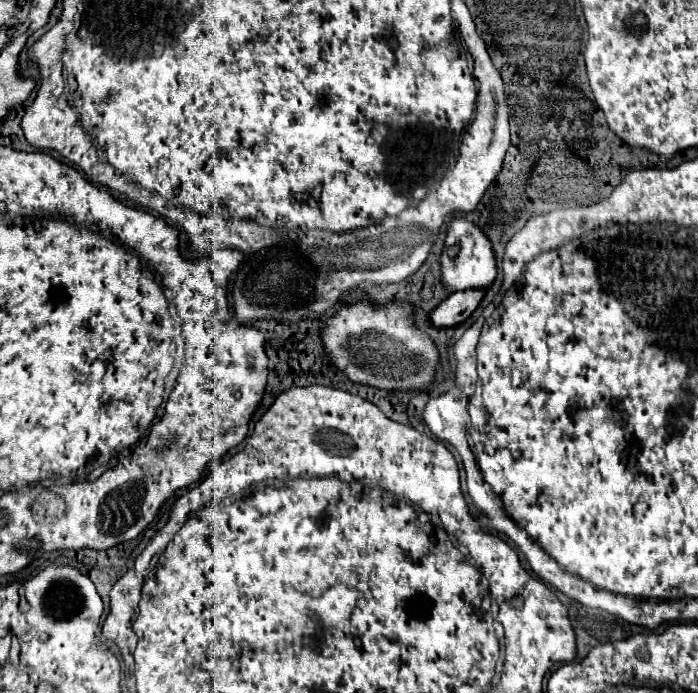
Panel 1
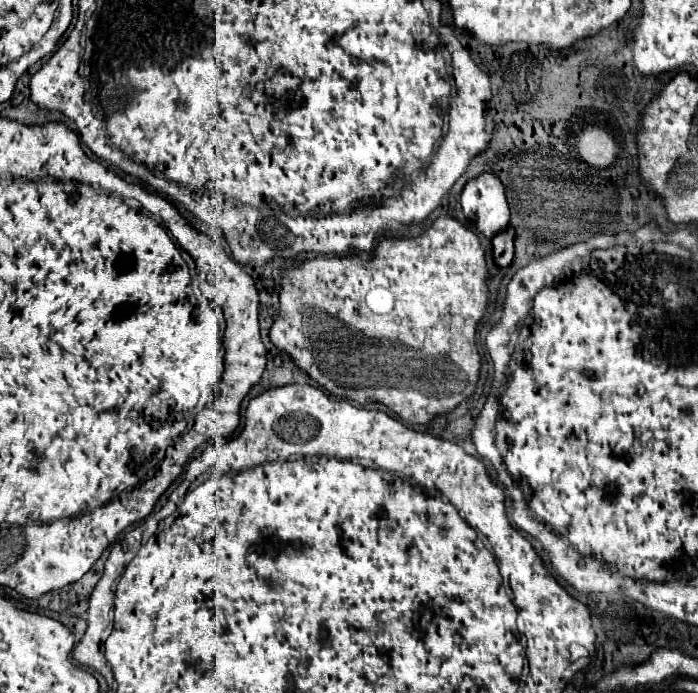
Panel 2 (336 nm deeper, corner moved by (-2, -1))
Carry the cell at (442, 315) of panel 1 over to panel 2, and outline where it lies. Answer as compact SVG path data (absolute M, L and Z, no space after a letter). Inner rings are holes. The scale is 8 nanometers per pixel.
M508 226L506 232L498 232L492 238L492 248L494 248L494 262L498 266L510 266L512 256L514 256L514 228Z

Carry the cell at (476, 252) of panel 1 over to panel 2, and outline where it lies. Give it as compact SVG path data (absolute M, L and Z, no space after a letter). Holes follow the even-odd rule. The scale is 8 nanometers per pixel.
M494 172L472 178L462 190L460 204L466 216L476 216L476 228L486 238L492 238L510 222L506 190Z

